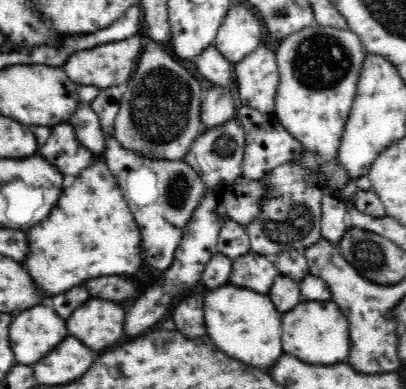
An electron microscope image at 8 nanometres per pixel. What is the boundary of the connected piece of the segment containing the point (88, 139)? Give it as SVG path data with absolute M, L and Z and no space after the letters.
M81 102L68 123L74 126L76 138L82 146L95 154L102 154L107 136L102 130L102 126L100 126L98 114L88 104Z

